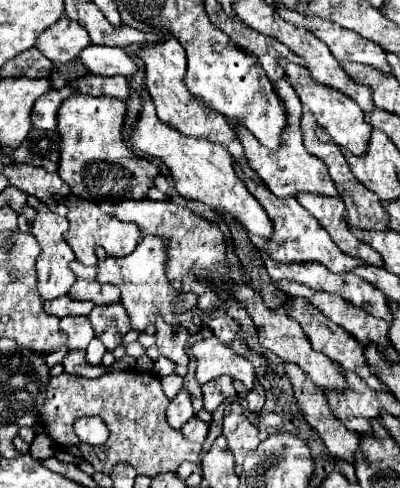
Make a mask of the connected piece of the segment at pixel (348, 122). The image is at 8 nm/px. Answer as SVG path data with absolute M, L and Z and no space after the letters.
M279 59L279 63L283 63L285 77L293 85L293 89L297 91L301 103L315 115L317 123L329 133L329 137L339 147L349 149L355 155L363 153L363 149L367 147L367 135L371 135L371 125L367 125L359 105L355 105L355 101L351 101L351 97L343 95L341 91L335 91L335 89L331 89L327 85L319 85L317 81L311 81L311 75L307 73L307 69L303 65L295 65L295 63L287 61L287 59Z

